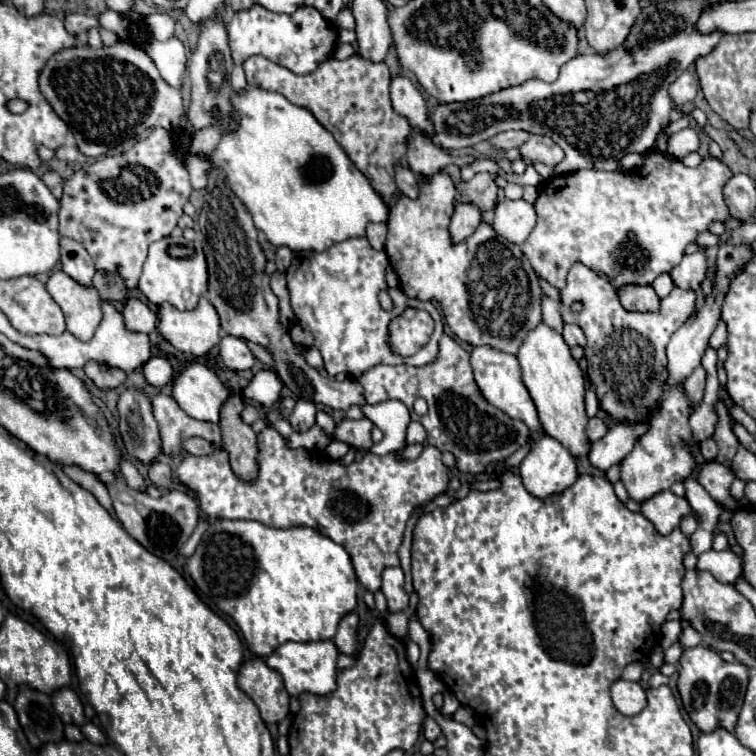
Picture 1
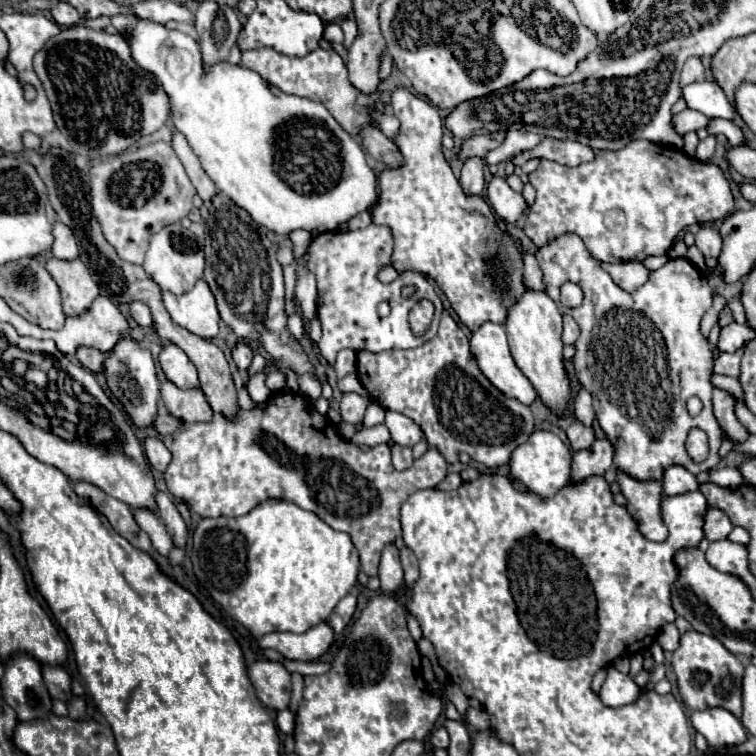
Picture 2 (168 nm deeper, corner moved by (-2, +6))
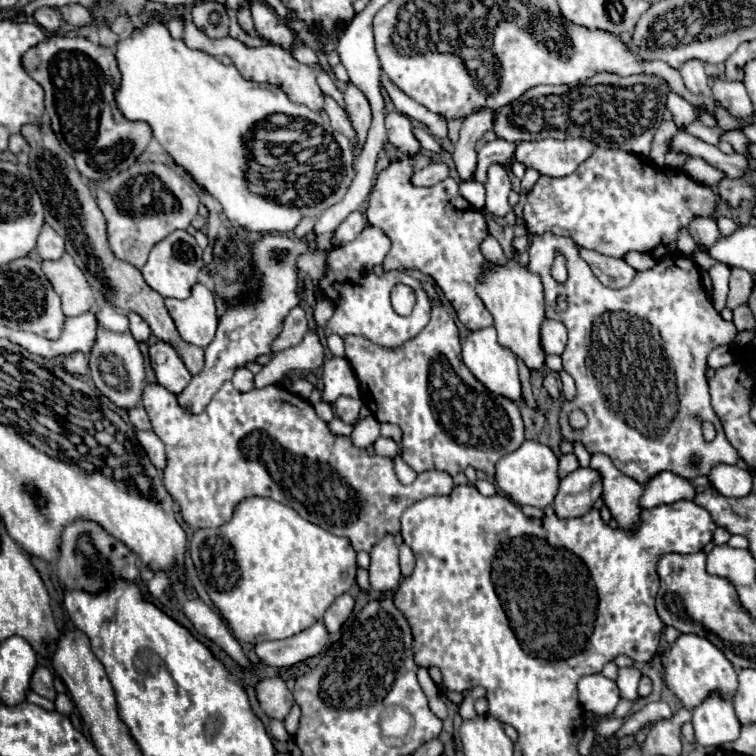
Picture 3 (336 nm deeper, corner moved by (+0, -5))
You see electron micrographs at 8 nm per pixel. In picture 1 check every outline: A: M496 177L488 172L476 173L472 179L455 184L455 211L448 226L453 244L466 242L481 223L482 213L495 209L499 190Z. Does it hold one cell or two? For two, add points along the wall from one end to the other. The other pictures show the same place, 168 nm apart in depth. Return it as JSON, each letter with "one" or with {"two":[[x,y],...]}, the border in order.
{"A":{"two":[[455,204],[461,202],[471,203],[481,213]]}}

